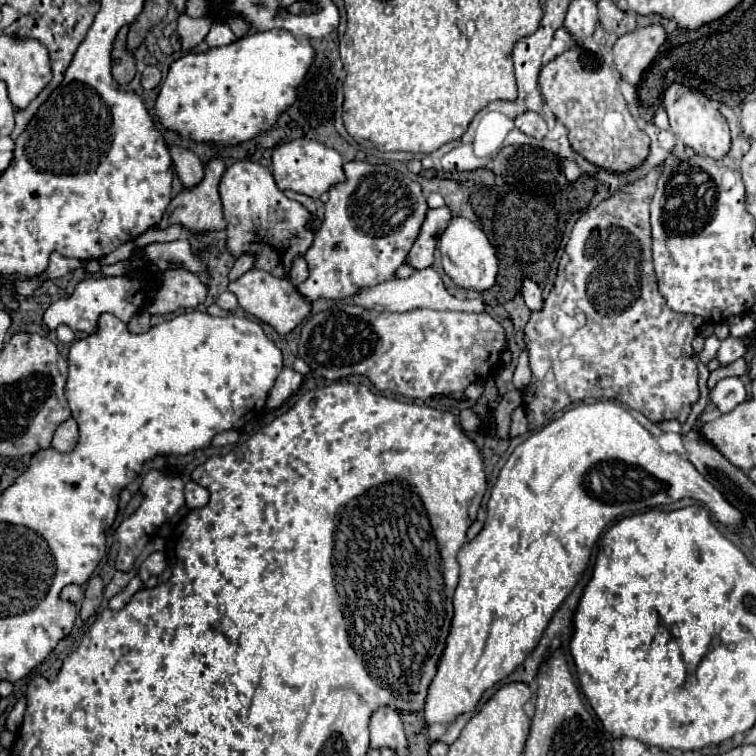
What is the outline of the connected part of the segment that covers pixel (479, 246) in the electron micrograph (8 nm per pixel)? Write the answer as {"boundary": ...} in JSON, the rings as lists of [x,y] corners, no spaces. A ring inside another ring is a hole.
{"boundary":[[[452,216],[448,226],[438,236],[438,248],[442,254],[444,272],[462,288],[466,290],[488,290],[496,282],[498,262],[494,256],[494,248],[490,246],[484,230],[464,216]]]}

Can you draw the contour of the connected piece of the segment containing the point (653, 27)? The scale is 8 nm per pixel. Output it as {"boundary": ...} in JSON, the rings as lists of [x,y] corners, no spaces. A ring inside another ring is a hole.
{"boundary":[[[660,22],[636,28],[620,36],[614,44],[614,64],[620,70],[622,78],[630,84],[638,84],[642,72],[658,56],[664,40],[666,30]]]}

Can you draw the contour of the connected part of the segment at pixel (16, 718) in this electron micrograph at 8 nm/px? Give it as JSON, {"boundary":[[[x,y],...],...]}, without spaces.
{"boundary":[[[23,695],[22,698],[17,702],[17,704],[14,706],[13,710],[10,712],[7,723],[6,723],[6,729],[10,730],[10,732],[17,733],[20,729],[19,726],[21,726],[24,713],[26,710],[26,695]]]}

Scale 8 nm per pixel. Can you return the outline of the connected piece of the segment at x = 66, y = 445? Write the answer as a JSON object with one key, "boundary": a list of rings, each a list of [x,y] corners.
{"boundary":[[[68,418],[56,428],[52,438],[52,448],[58,452],[72,452],[76,444],[78,444],[78,426],[74,418]]]}

